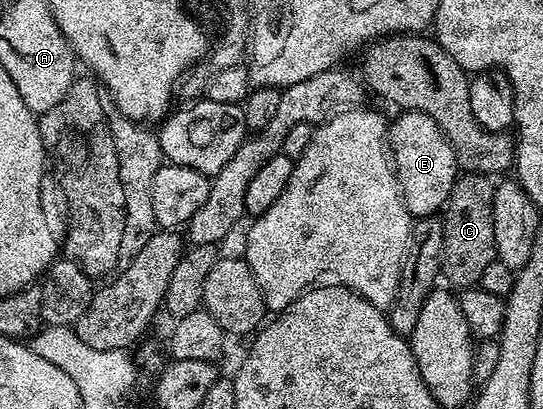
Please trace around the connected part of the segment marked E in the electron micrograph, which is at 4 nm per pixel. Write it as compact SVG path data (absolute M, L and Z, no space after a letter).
M402 110L397 115L388 124L388 148L392 153L394 170L398 173L404 206L414 218L441 213L460 175L456 154L440 126L436 126L428 114Z

